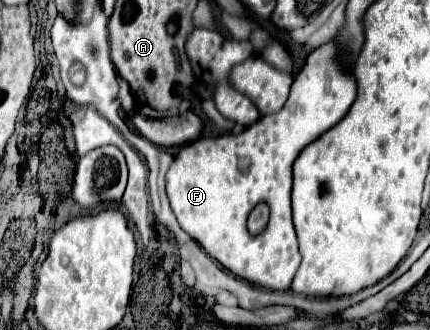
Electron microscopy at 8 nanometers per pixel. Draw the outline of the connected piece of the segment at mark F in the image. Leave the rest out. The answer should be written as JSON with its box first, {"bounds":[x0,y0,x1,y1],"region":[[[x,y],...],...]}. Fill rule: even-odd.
{"bounds":[165,41,355,291],"region":[[[329,41],[307,57],[283,109],[259,117],[239,135],[187,143],[165,175],[165,191],[179,227],[225,269],[271,291],[289,289],[301,263],[291,217],[293,161],[303,147],[337,125],[355,101],[355,77],[337,67],[339,49],[333,45]],[[257,203],[267,203],[271,215],[267,229],[251,237],[245,223]]]}

